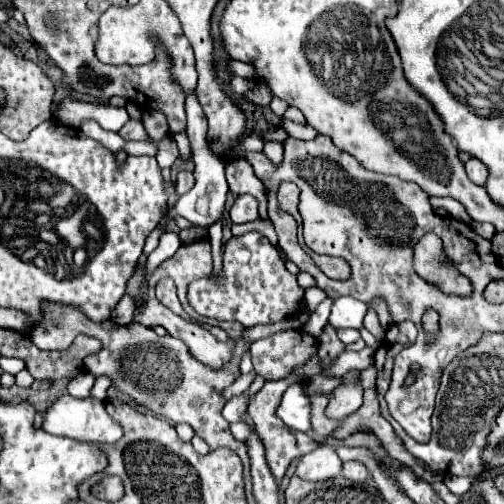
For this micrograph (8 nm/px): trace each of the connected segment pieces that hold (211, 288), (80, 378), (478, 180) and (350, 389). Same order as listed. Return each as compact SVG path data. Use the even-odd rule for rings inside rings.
M254 231L226 241L222 271L216 277L192 281L188 285L188 301L198 315L254 327L258 323L276 323L296 317L304 309L304 289L298 285L296 275L286 271L278 249L270 245L264 235Z
M82 371L82 373L76 375L74 379L70 379L70 383L68 383L68 393L70 393L72 397L80 397L80 399L90 397L90 389L92 389L94 381L96 381L96 379L94 379L88 371Z
M470 159L470 161L464 163L464 167L466 167L466 173L468 173L470 181L474 181L476 185L484 185L484 183L486 183L486 175L488 175L488 171L486 171L486 165L484 165L482 161L478 161L478 159Z
M350 371L342 383L330 393L330 403L326 407L326 417L334 421L344 421L362 405L362 389L354 385L358 371Z

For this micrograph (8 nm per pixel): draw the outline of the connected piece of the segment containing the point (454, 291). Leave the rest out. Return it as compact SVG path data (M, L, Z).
M426 233L414 247L414 271L432 285L438 285L446 295L472 295L472 283L458 271L454 271L442 259L442 239L434 233Z

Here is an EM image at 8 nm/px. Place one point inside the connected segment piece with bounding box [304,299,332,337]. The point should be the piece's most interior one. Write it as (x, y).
(318, 320)

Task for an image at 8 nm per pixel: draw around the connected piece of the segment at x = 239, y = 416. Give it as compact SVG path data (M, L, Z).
M236 395L232 397L226 405L224 405L224 417L232 423L232 421L241 421L247 414L247 407L249 405L249 400L245 395Z

